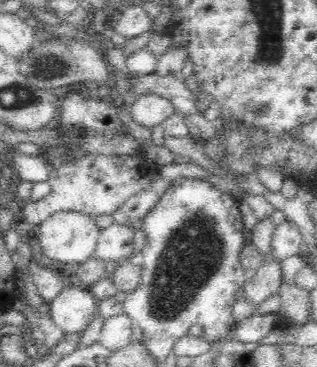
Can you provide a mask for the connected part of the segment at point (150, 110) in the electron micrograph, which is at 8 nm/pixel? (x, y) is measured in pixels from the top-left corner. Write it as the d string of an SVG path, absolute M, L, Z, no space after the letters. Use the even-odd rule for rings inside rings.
M151 93L136 98L131 108L130 116L134 122L148 128L160 126L176 113L168 98L158 97Z

